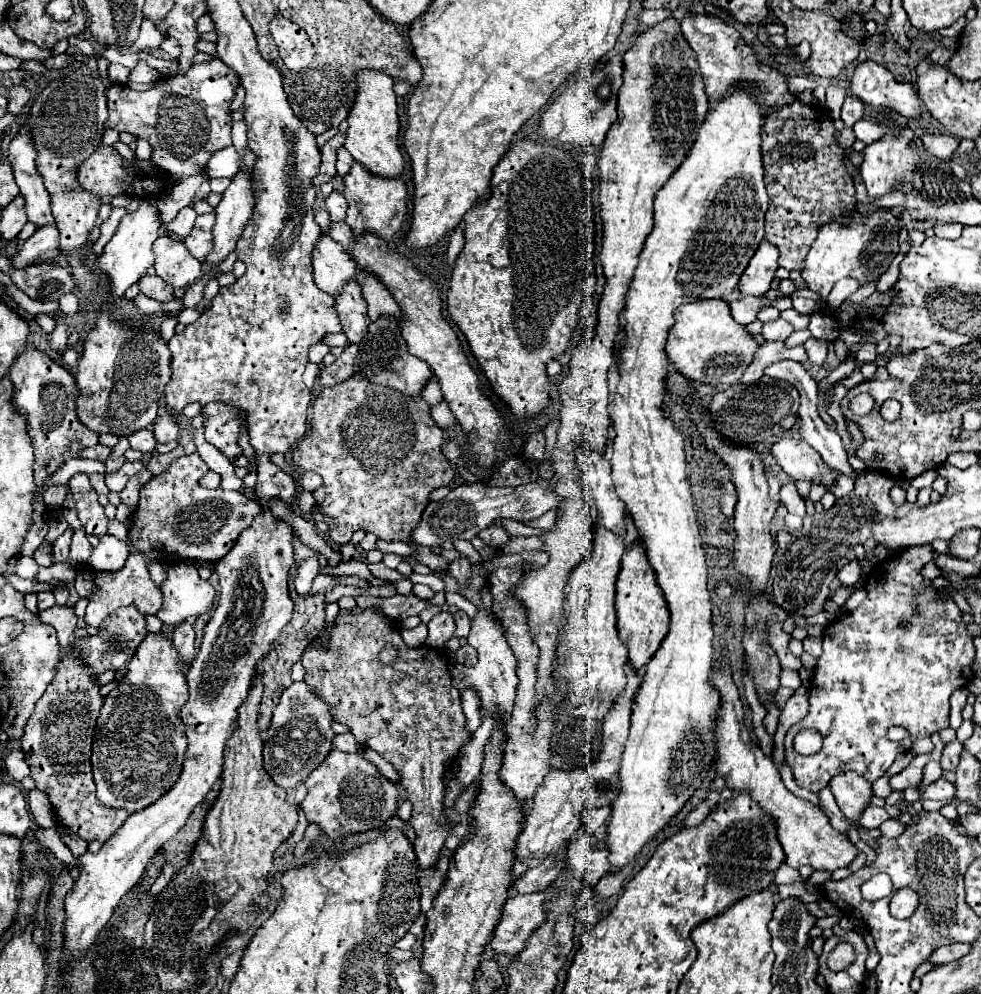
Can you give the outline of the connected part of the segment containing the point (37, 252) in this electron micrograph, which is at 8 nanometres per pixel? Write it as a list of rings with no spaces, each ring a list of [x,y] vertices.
[[[55,223],[39,227],[23,245],[19,255],[11,259],[13,265],[25,267],[35,261],[53,261],[59,257],[59,229]]]

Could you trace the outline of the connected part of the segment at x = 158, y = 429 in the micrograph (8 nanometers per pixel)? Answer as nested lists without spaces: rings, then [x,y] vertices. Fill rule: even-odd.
[[[161,415],[155,423],[153,423],[153,433],[155,433],[155,439],[157,443],[169,443],[173,439],[177,439],[177,433],[179,433],[179,425],[177,421],[171,417],[171,415]]]

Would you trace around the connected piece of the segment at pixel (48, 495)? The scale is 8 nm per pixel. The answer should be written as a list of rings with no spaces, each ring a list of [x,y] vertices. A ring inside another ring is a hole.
[[[57,485],[57,487],[49,487],[47,491],[45,491],[45,495],[43,495],[43,499],[45,499],[45,505],[49,505],[49,507],[61,507],[61,503],[63,503],[63,497],[65,497],[65,493],[69,491],[69,487],[67,485]]]

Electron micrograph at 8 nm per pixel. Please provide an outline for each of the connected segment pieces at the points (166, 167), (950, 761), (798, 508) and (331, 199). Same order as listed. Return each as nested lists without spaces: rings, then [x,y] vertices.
[[[213,59],[211,63],[193,63],[187,73],[167,77],[165,81],[157,81],[155,89],[151,91],[134,91],[124,88],[121,84],[112,84],[107,91],[107,107],[109,107],[109,119],[105,127],[117,129],[119,133],[131,133],[135,139],[147,139],[153,147],[153,159],[151,163],[157,165],[161,171],[169,173],[175,179],[185,179],[189,175],[203,173],[207,169],[207,161],[213,153],[225,149],[231,145],[231,111],[229,105],[235,95],[235,87],[239,85],[239,77],[231,67],[227,67],[223,61]]]
[[[955,739],[951,743],[945,743],[943,747],[943,755],[941,755],[941,767],[947,771],[955,771],[957,763],[959,763],[959,755],[961,755],[963,745]]]
[[[789,481],[789,483],[781,485],[781,501],[787,505],[789,513],[799,515],[799,517],[805,515],[805,503],[803,503],[803,497],[797,493],[795,481]]]
[[[333,191],[325,199],[325,209],[329,211],[331,221],[343,221],[345,219],[345,211],[347,211],[347,199],[341,193]]]

